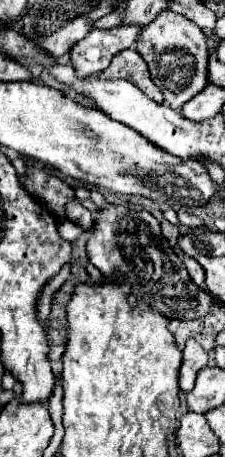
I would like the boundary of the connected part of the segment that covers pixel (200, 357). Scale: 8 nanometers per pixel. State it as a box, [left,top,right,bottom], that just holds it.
[179,339,207,391]

